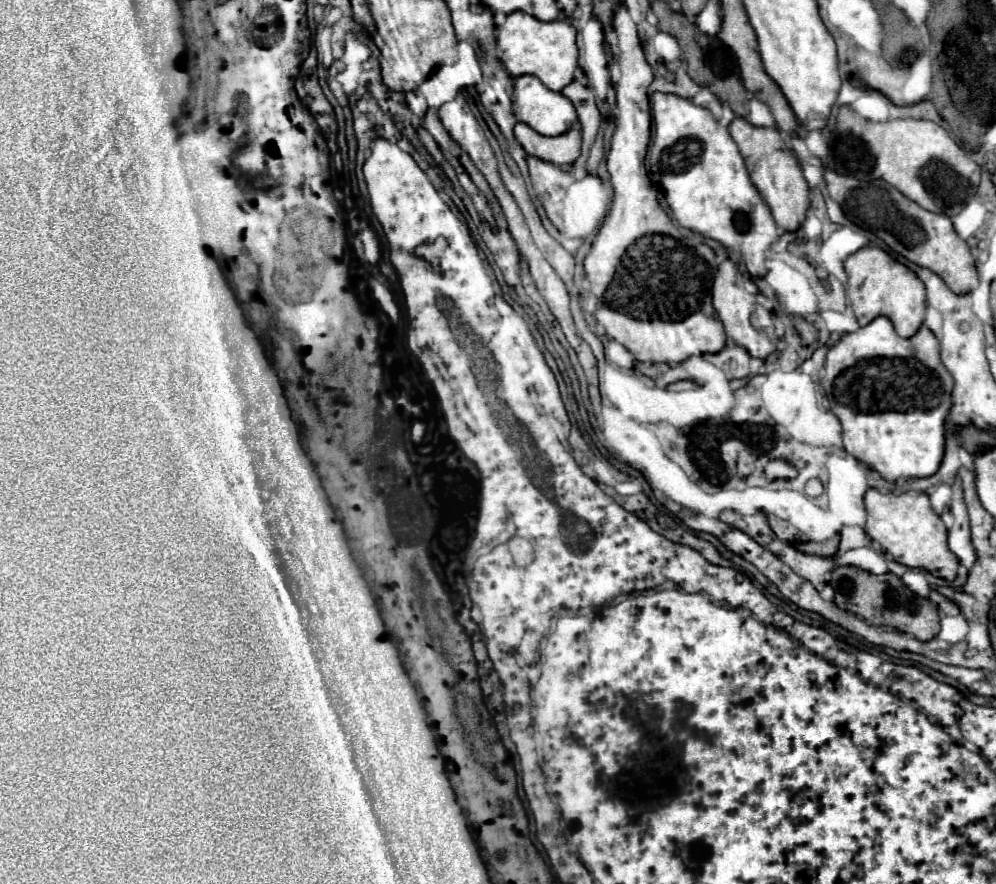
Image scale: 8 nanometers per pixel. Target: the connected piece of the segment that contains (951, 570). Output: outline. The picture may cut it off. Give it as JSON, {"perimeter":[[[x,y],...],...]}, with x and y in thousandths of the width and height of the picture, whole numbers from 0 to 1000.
{"perimeter":[[[873,552],[867,561],[869,570],[869,604],[876,613],[880,613],[892,631],[904,636],[914,643],[928,643],[930,647],[956,658],[962,645],[962,631],[952,622],[950,615],[950,595],[942,581],[938,581],[934,566],[924,557],[908,557],[908,559],[888,559],[884,554]]]}

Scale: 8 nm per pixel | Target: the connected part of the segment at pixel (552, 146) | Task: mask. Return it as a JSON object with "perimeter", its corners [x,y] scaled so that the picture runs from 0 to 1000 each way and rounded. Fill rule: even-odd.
{"perimeter":[[[520,138],[516,143],[516,154],[532,176],[554,183],[558,188],[574,186],[582,176],[582,147],[578,145],[570,147],[568,152],[550,156],[538,152],[532,143]]]}

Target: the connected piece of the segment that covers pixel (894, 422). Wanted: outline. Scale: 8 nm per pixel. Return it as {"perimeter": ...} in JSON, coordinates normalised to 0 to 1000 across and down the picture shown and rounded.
{"perimeter":[[[880,360],[871,369],[847,378],[829,403],[825,437],[833,464],[845,477],[847,509],[853,516],[878,529],[892,545],[900,545],[902,541],[930,541],[942,532],[948,514],[948,477],[954,464],[956,425],[944,410],[942,382],[932,369],[924,369],[918,380],[906,382],[892,360]]]}

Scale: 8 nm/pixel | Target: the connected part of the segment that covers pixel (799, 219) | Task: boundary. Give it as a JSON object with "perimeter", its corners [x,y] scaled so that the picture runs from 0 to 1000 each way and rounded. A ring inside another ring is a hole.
{"perimeter":[[[737,133],[731,145],[733,145],[737,161],[743,167],[743,174],[749,183],[755,208],[761,213],[763,222],[771,231],[771,235],[779,249],[779,256],[789,262],[801,260],[803,253],[807,251],[809,238],[813,233],[813,213],[805,197],[801,181],[789,167],[783,149],[779,145],[761,145],[757,140],[749,138],[747,133]]]}

